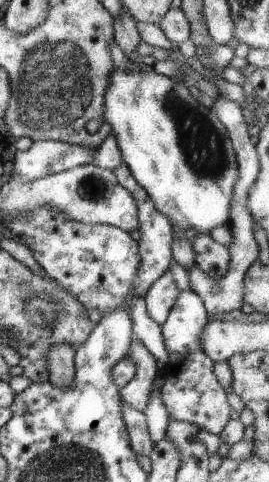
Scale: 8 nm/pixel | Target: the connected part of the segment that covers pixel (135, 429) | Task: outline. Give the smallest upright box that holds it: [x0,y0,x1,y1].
[122,403,154,458]

